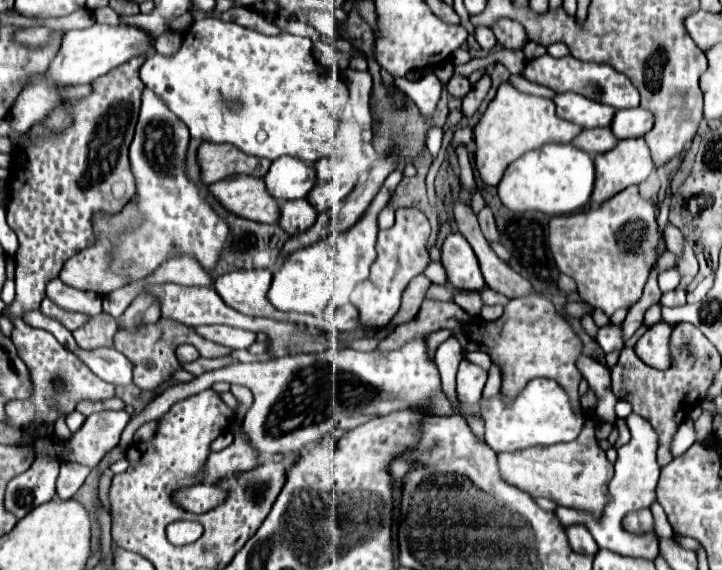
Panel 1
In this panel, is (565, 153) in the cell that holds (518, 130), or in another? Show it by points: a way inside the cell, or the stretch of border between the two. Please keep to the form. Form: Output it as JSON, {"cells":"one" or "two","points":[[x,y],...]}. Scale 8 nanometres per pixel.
{"cells":"two","points":[[496,188],[506,168],[514,160],[520,158],[522,154],[541,148],[546,144],[570,143]]}

